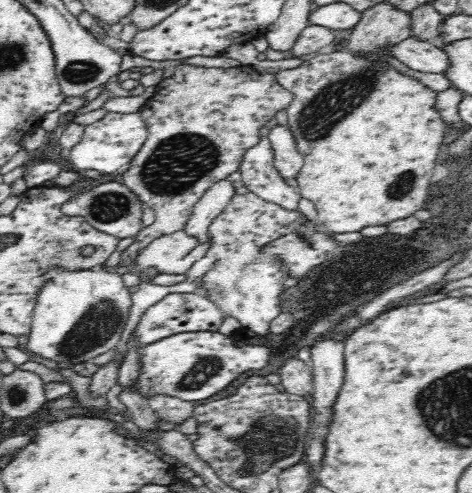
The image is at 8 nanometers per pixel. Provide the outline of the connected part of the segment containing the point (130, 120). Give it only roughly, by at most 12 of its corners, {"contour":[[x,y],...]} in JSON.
{"contour":[[139,111],[109,112],[69,150],[79,172],[122,171],[147,139]]}

